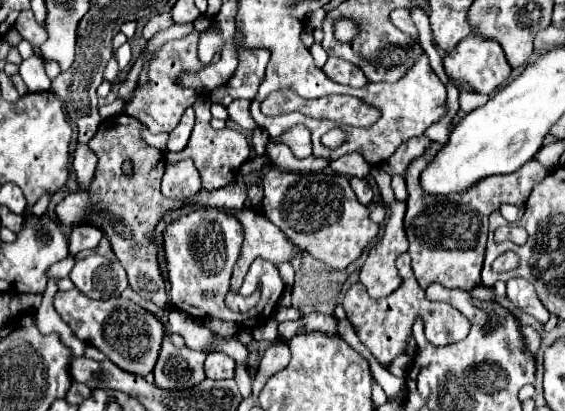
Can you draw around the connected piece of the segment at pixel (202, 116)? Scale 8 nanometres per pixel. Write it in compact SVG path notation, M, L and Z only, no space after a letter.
M197 98L197 102L193 104L195 108L195 128L193 128L193 134L189 138L189 144L183 152L179 154L167 154L167 160L169 162L181 162L183 158L191 158L195 162L195 168L199 170L201 174L201 180L203 180L203 188L205 190L217 190L221 186L227 186L229 182L233 182L235 178L235 172L239 172L241 164L245 162L245 156L249 152L249 146L247 146L247 138L239 132L239 130L213 130L209 120L211 120L211 112L209 112L209 98Z

